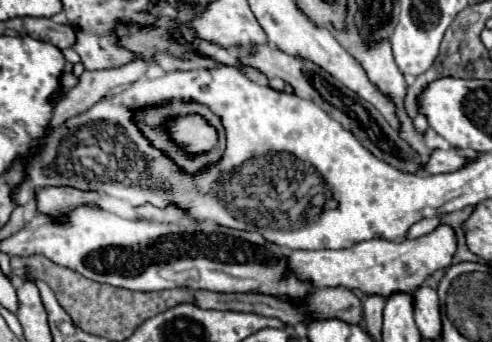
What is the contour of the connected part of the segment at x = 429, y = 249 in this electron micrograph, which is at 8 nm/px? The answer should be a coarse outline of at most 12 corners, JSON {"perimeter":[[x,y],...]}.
{"perimeter":[[456,234],[296,250],[290,270],[316,288],[414,292],[452,264]]}

